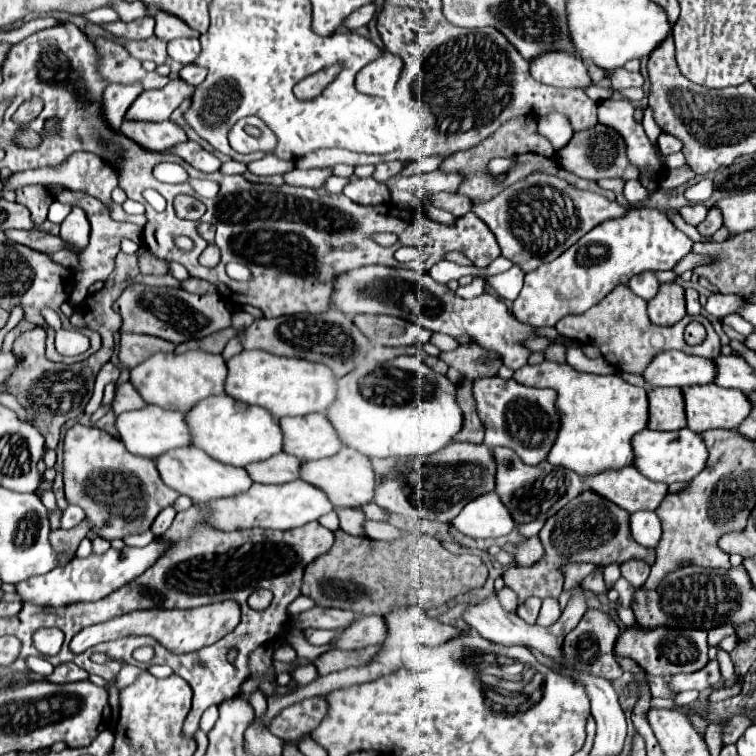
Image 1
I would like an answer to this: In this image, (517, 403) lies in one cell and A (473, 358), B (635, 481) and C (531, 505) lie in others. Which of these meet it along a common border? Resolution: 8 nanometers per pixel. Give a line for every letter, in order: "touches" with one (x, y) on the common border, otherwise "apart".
A: touches (484, 376)
B: apart
C: touches (518, 455)

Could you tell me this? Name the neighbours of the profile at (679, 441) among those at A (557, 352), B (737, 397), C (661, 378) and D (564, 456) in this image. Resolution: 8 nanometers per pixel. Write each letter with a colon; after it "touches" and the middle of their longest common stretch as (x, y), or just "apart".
A: apart
B: touches (692, 430)
C: apart
D: touches (631, 446)

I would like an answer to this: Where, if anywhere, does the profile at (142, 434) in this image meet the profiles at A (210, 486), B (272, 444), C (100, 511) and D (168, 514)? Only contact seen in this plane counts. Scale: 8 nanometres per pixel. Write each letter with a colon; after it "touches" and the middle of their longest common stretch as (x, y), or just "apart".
A: touches (170, 449)
B: touches (188, 429)
C: touches (132, 452)
D: apart

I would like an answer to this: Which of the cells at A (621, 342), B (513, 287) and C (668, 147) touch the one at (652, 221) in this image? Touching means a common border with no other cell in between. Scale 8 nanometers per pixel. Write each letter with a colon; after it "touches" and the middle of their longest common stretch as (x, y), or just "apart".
A: touches (592, 305)
B: touches (521, 288)
C: apart

